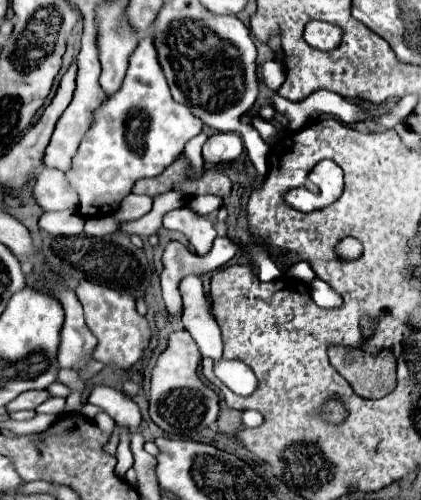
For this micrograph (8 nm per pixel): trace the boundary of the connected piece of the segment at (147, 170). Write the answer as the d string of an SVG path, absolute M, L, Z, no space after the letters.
M148 34L132 52L120 90L96 112L94 124L86 132L74 158L74 168L66 174L80 196L80 214L84 218L92 218L92 208L98 212L118 210L136 180L162 174L184 150L184 144L202 132L204 124L200 118L170 96L152 40L152 34Z

